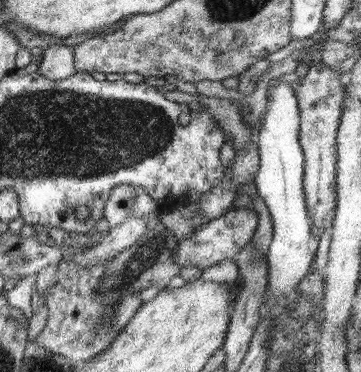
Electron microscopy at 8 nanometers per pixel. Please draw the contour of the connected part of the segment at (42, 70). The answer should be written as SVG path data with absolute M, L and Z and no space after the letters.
M54 44L46 49L38 72L47 79L65 79L75 72L74 49L67 45Z

